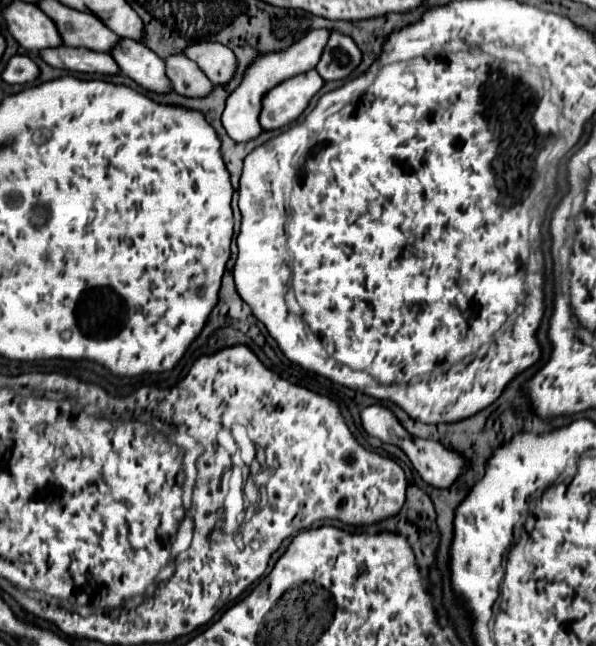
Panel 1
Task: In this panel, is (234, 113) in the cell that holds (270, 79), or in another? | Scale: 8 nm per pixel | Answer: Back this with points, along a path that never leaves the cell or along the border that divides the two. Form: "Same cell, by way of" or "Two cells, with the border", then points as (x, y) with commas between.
Same cell, by way of (261, 77)

